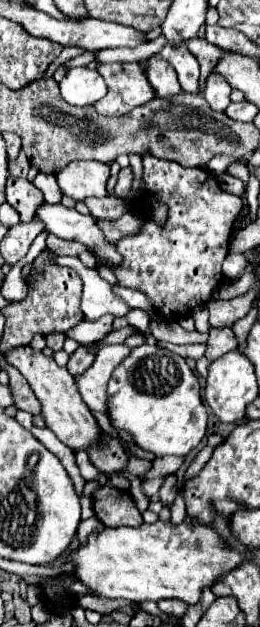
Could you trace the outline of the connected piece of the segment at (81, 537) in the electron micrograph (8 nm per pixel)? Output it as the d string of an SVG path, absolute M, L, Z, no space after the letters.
M92 516L92 518L84 520L84 522L78 526L78 542L80 542L80 544L84 544L96 526L102 526L102 522L100 522L98 518L94 518L94 516Z

